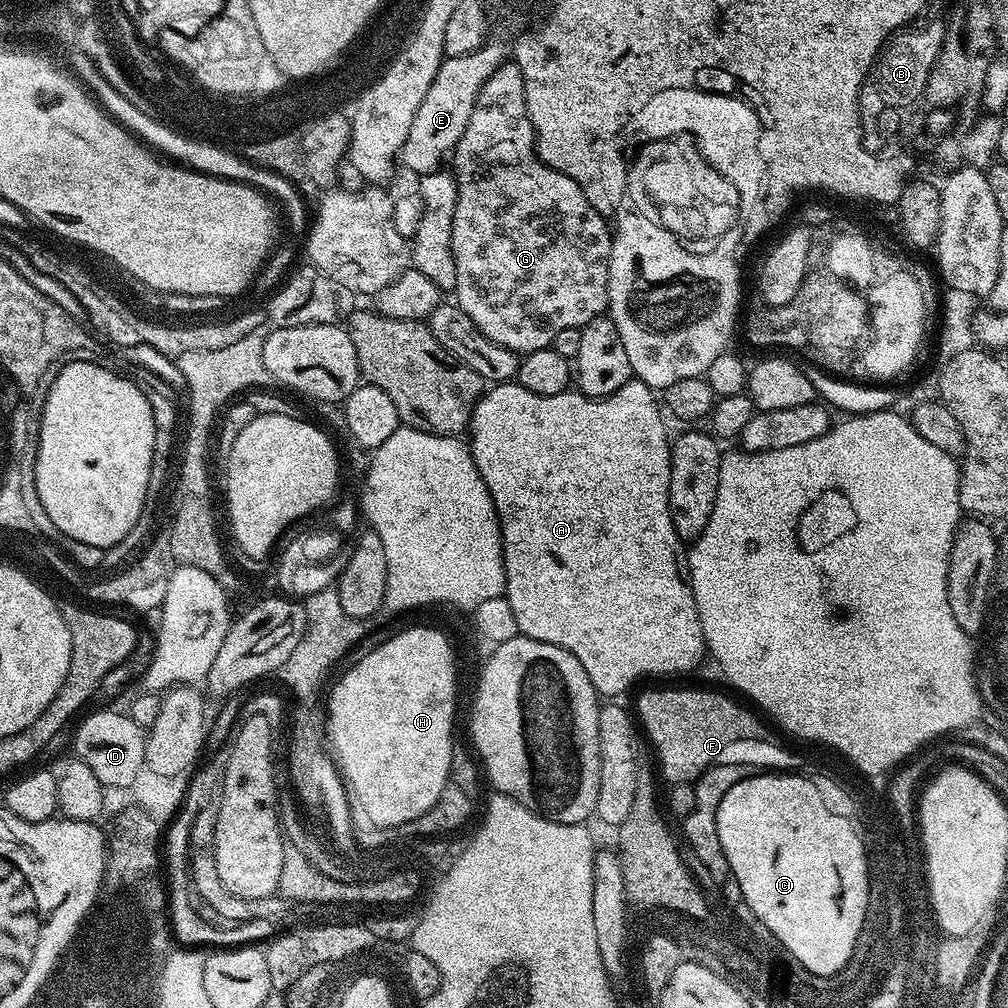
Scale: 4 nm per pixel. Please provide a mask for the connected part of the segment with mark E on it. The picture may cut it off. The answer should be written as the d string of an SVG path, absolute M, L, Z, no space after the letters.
M490 40L469 55L449 57L440 64L438 74L434 76L426 97L410 124L410 132L400 155L403 165L405 162L420 176L435 172L443 165L443 158L445 161L465 133L482 86L505 60L503 48Z

